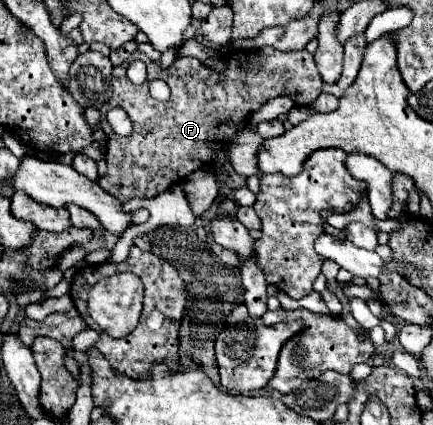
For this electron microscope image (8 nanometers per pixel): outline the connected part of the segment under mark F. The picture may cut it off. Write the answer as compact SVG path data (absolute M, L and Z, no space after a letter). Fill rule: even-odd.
M274 47L238 51L228 57L222 73L206 67L194 57L178 57L170 69L160 69L158 61L152 61L144 53L134 51L128 61L114 67L112 99L100 107L100 121L108 135L108 171L98 179L98 183L102 189L118 195L122 201L130 201L132 197L156 197L192 171L210 163L214 153L208 151L218 151L222 155L226 139L232 139L234 131L242 129L246 115L258 111L270 97L290 95L296 105L310 105L320 95L320 85L322 77L316 69L314 57L306 49L294 53L280 53L274 51ZM134 59L146 61L148 81L164 79L170 85L172 95L168 101L156 101L148 91L148 83L132 85L128 81L126 69ZM112 107L122 107L130 115L134 125L130 137L116 135L108 125L106 111Z

